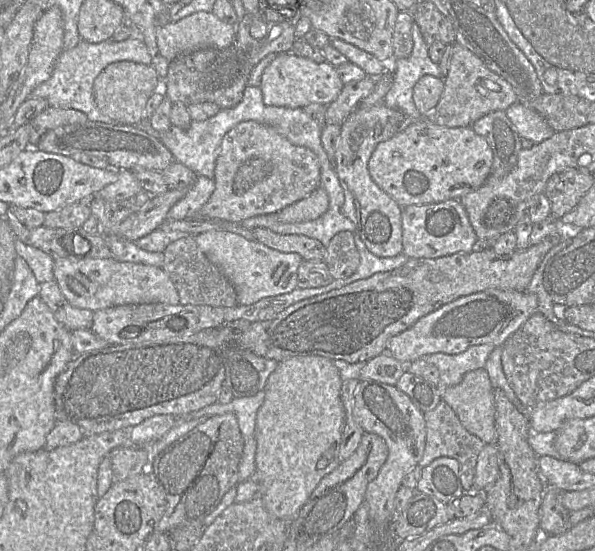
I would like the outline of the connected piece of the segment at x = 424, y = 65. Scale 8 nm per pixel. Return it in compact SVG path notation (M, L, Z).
M416 23L412 25L413 51L409 57L394 59L388 63L387 71L394 75L393 85L386 94L384 104L392 109L399 110L413 119L421 119L414 100L415 84L424 75L442 78L439 64L434 63L428 53L420 29Z

